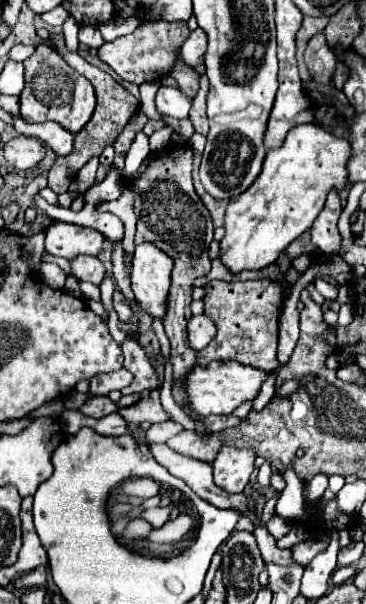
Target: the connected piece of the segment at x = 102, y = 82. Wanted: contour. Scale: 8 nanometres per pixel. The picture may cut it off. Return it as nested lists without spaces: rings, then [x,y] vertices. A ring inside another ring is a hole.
[[[51,33],[49,35],[51,39],[51,45],[57,53],[61,53],[61,57],[69,63],[69,67],[73,67],[79,75],[83,75],[87,81],[91,81],[93,89],[95,89],[95,95],[97,95],[97,107],[95,107],[95,113],[93,117],[89,119],[89,125],[85,125],[85,129],[81,129],[81,133],[75,135],[75,149],[67,155],[67,157],[59,157],[55,161],[55,167],[57,169],[49,169],[49,187],[55,191],[55,193],[65,193],[71,185],[71,179],[73,175],[77,175],[77,171],[91,159],[91,157],[97,157],[103,153],[103,149],[107,145],[113,145],[113,141],[119,137],[119,133],[123,131],[129,117],[133,117],[133,113],[139,109],[139,103],[137,99],[127,91],[123,89],[109,73],[93,67],[91,63],[87,63],[77,51],[69,51],[65,47],[65,39],[61,33]]]

